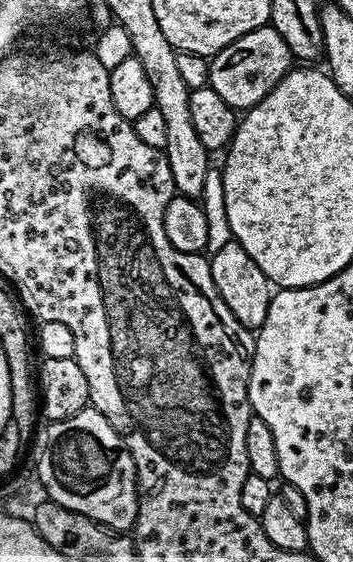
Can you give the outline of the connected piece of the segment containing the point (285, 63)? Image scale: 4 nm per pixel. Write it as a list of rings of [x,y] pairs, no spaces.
[[[268,24],[257,28],[253,32],[245,32],[233,44],[221,48],[210,59],[211,63],[211,81],[210,85],[229,104],[231,109],[236,112],[246,112],[251,107],[256,106],[277,84],[281,79],[293,69],[293,59],[289,52],[289,44],[277,36],[274,28]]]

